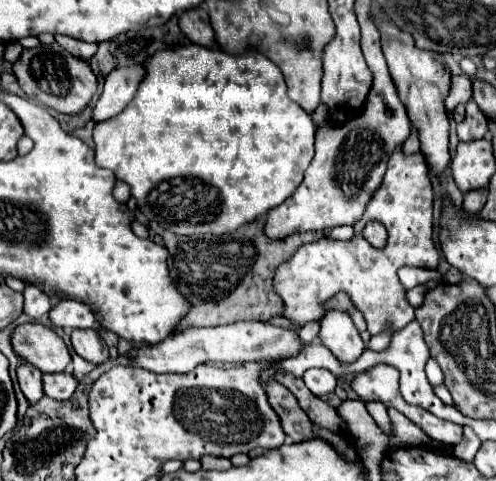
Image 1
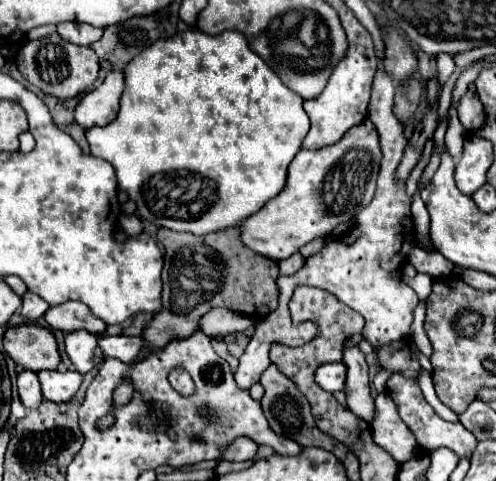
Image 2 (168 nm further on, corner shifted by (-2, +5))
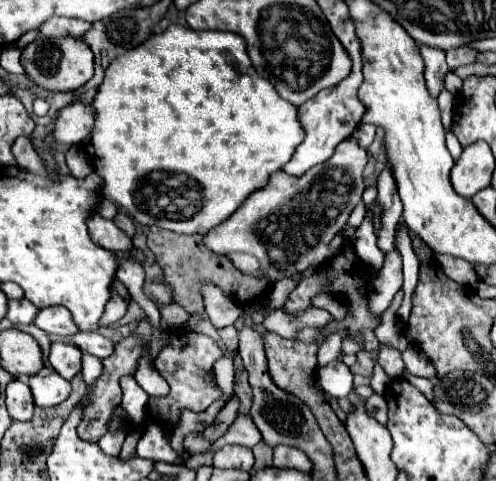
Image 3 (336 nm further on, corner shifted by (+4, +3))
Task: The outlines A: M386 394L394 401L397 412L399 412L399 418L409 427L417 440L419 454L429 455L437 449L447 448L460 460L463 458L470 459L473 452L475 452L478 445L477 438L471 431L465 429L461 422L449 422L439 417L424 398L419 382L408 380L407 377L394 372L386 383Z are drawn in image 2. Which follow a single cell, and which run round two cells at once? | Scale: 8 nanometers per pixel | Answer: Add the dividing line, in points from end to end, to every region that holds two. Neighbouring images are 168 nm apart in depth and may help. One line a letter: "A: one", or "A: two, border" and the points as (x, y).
A: one

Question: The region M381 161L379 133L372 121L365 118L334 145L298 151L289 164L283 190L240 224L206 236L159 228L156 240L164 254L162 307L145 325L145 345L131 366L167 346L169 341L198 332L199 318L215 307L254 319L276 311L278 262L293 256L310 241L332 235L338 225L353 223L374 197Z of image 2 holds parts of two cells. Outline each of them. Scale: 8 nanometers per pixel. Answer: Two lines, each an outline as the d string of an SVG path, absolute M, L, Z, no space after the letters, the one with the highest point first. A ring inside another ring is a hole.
M365 118L365 121L360 125L353 126L352 129L349 129L349 131L347 131L339 141L336 141L334 145L318 150L298 151L297 155L293 158L293 161L291 161L291 164L289 164L286 185L283 187L283 190L280 191L279 194L276 194L271 200L267 201L267 204L263 205L263 207L259 209L259 212L253 213L253 215L250 215L240 223L241 242L243 242L243 245L246 245L249 249L254 250L254 253L261 254L262 257L272 258L275 262L281 262L283 259L287 259L299 252L299 249L304 247L304 245L307 245L310 241L326 238L327 236L332 235L332 232L338 225L341 225L342 223L353 223L357 214L361 212L361 209L366 207L374 197L381 161L382 153L380 149L379 133L377 133L377 129L375 129L372 121L368 118Z
M240 224L215 230L206 236L161 227L156 237L164 254L162 307L145 325L142 333L145 345L138 360L130 363L131 366L152 355L160 347L167 346L169 341L198 332L199 318L215 307L224 307L254 319L264 318L277 310L277 278L280 276L278 262L262 257L243 245Z

